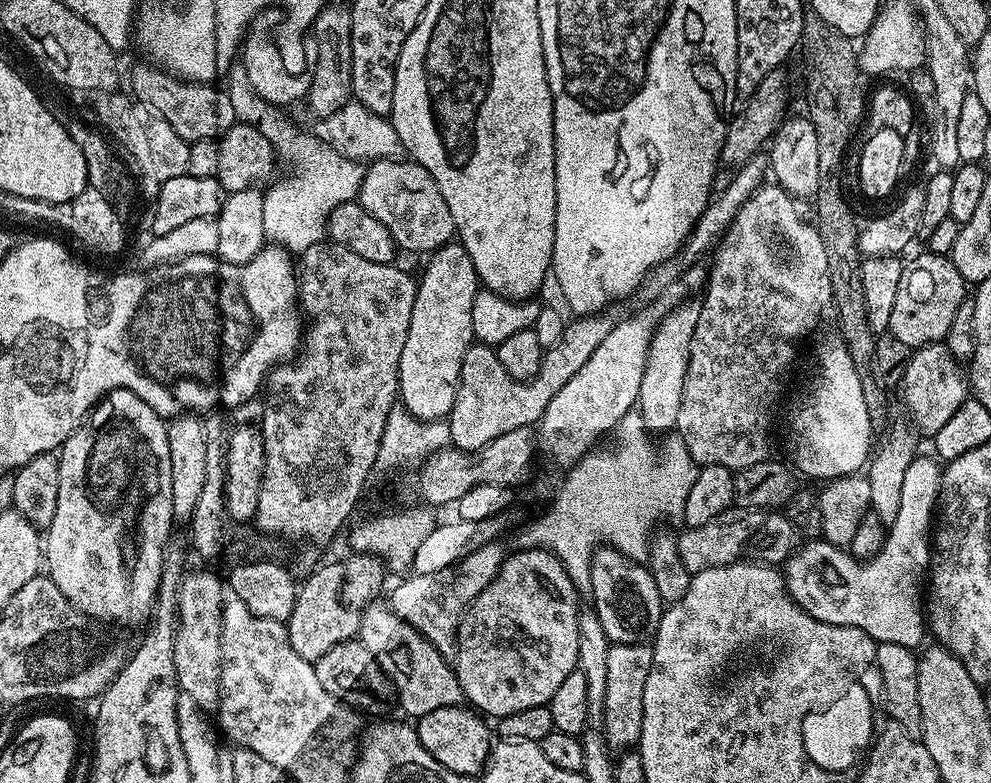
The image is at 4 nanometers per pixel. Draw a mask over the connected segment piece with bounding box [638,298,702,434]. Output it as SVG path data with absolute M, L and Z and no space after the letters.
M684 300L652 333L650 350L646 358L646 370L642 374L638 411L648 431L653 434L672 432L676 427L678 406L682 402L682 382L686 380L686 366L690 362L690 342L694 342L694 330L698 326L698 314L702 314L700 300Z

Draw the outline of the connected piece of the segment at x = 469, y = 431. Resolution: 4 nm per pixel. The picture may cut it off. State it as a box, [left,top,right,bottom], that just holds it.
[446,314,613,452]

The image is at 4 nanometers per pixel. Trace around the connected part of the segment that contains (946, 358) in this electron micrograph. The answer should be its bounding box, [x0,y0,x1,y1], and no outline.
[898,342,970,438]

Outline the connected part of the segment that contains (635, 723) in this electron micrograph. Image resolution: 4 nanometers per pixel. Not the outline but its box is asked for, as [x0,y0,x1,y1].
[603,643,652,750]

